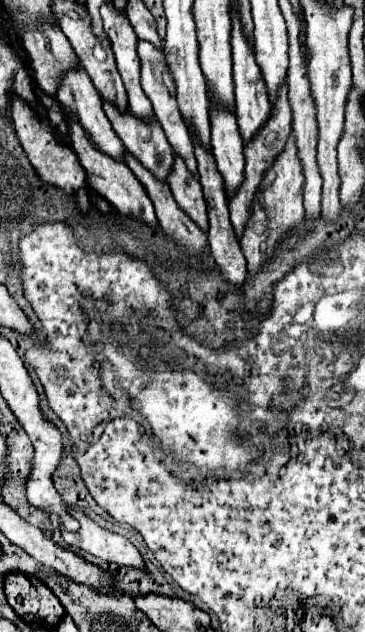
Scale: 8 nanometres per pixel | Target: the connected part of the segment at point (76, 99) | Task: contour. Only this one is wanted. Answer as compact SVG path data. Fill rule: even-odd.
M81 68L75 70L75 72L67 72L67 76L63 78L63 82L59 86L57 100L83 126L83 130L89 136L89 140L95 142L95 148L99 148L99 152L103 152L103 154L119 160L119 162L125 162L125 146L119 140L119 136L115 134L115 130L111 128L111 122L107 120L107 116L103 112L103 100L99 96L99 92L95 90L91 78L85 72L81 72Z

